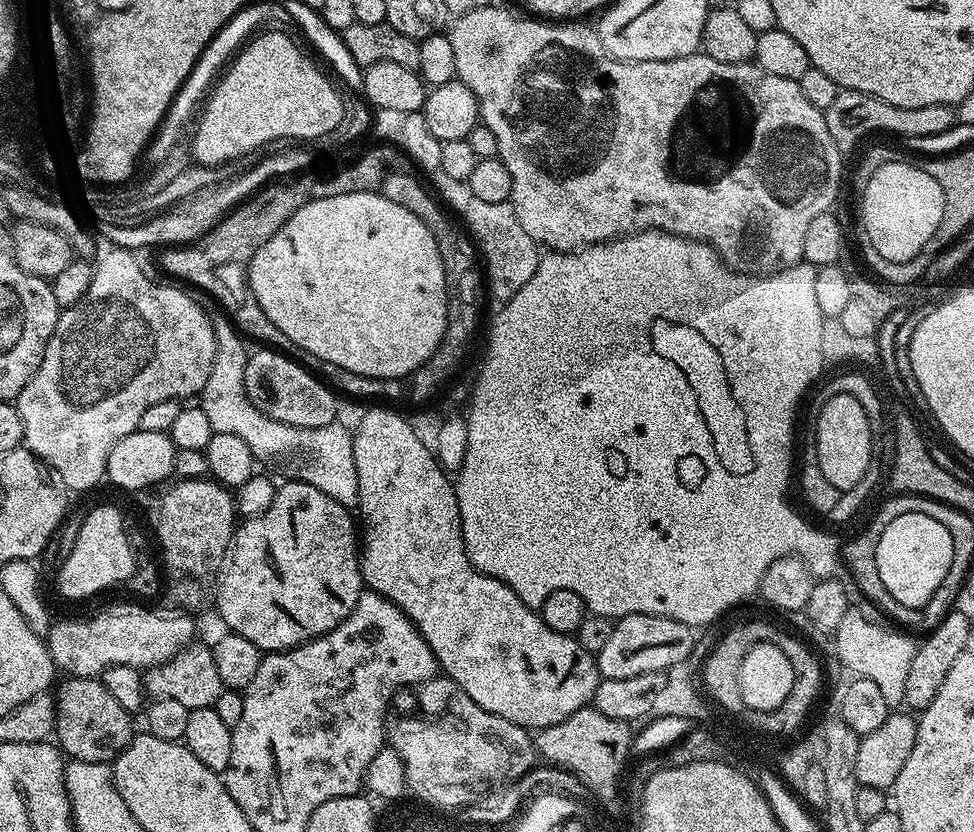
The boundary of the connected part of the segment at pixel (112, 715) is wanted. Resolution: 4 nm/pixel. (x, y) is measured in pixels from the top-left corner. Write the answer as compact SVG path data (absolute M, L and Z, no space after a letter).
M69 677L54 698L54 734L60 750L82 762L111 763L136 734L133 715L111 696L97 677Z

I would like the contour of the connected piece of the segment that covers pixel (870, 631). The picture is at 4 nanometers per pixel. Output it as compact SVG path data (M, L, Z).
M850 610L846 618L842 618L842 626L834 634L836 640L836 656L856 676L870 678L870 682L878 682L886 702L890 706L904 704L906 694L906 674L910 674L910 662L914 662L918 644L914 639L903 636L900 632L891 632L880 624L868 620L864 624L864 616L856 610Z

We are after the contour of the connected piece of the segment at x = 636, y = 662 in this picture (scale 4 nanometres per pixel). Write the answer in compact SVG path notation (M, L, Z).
M630 614L619 617L612 625L612 633L606 646L595 653L596 665L601 677L634 678L634 674L663 673L676 665L683 665L683 660L692 652L696 636L691 627L674 618L662 618L654 614Z

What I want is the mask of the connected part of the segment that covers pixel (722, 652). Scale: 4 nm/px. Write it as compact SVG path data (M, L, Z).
M748 620L745 624L736 624L716 645L712 648L712 653L708 656L708 661L704 664L704 684L703 687L707 691L716 692L720 696L720 692L724 694L724 684L728 686L728 682L732 680L734 675L738 675L738 670L742 666L742 658L746 658L746 654L756 644L773 644L778 646L778 650L782 650L782 654L786 654L786 658L790 658L790 666L794 666L794 689L802 690L808 688L808 692L812 696L816 696L820 692L820 664L816 661L816 656L803 644L800 640L795 640L788 632L783 632L780 628L775 628L772 624L767 624L764 620Z

